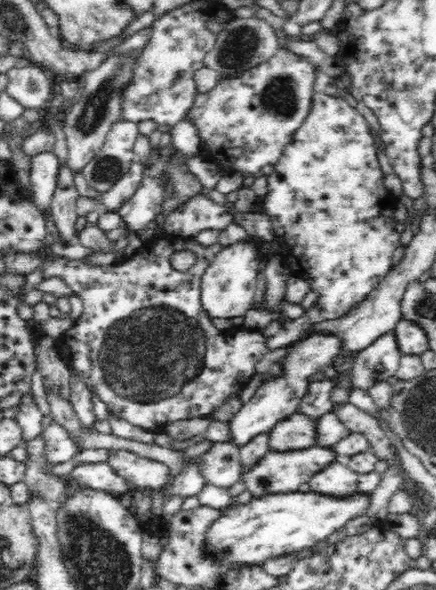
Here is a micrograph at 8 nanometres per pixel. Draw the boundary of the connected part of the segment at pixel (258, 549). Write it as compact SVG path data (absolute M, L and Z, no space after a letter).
M310 489L309 492L285 492L276 495L267 495L260 499L252 499L247 504L235 506L229 510L227 515L223 515L217 522L212 524L211 543L213 547L221 549L236 560L253 564L254 561L265 560L267 556L277 556L278 553L295 552L315 546L321 540L327 540L329 534L335 530L343 528L349 520L363 516L372 506L372 494L357 492L351 496L327 496L321 494L316 489Z

